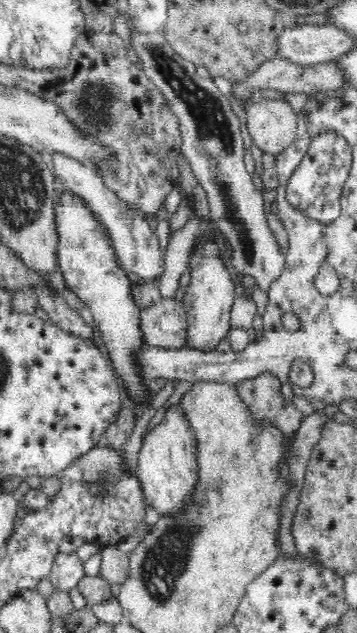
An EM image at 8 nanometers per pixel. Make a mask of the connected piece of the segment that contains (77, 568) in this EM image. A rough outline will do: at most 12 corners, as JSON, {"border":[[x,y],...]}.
{"border":[[76,552],[55,554],[49,580],[74,589],[85,576]]}

